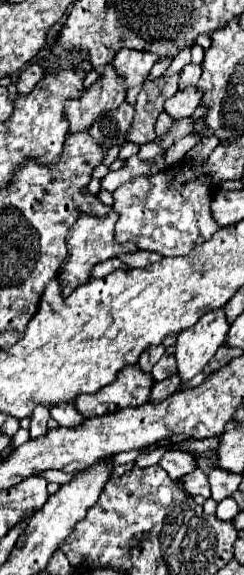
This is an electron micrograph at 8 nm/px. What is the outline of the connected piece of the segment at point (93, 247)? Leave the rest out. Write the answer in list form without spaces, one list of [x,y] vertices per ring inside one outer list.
[[[111,210],[105,218],[97,218],[97,216],[91,216],[91,214],[81,214],[79,220],[73,224],[73,228],[69,230],[69,238],[67,238],[67,248],[69,248],[69,256],[65,260],[65,264],[61,266],[59,274],[57,274],[57,280],[61,284],[61,290],[63,290],[63,296],[67,298],[79,284],[85,284],[89,282],[91,278],[91,270],[95,264],[99,262],[105,262],[109,258],[115,258],[115,256],[121,256],[121,254],[131,254],[137,250],[135,244],[127,242],[127,244],[117,244],[115,242],[115,236],[113,236],[113,228],[115,228],[115,222],[117,222],[117,214]]]

